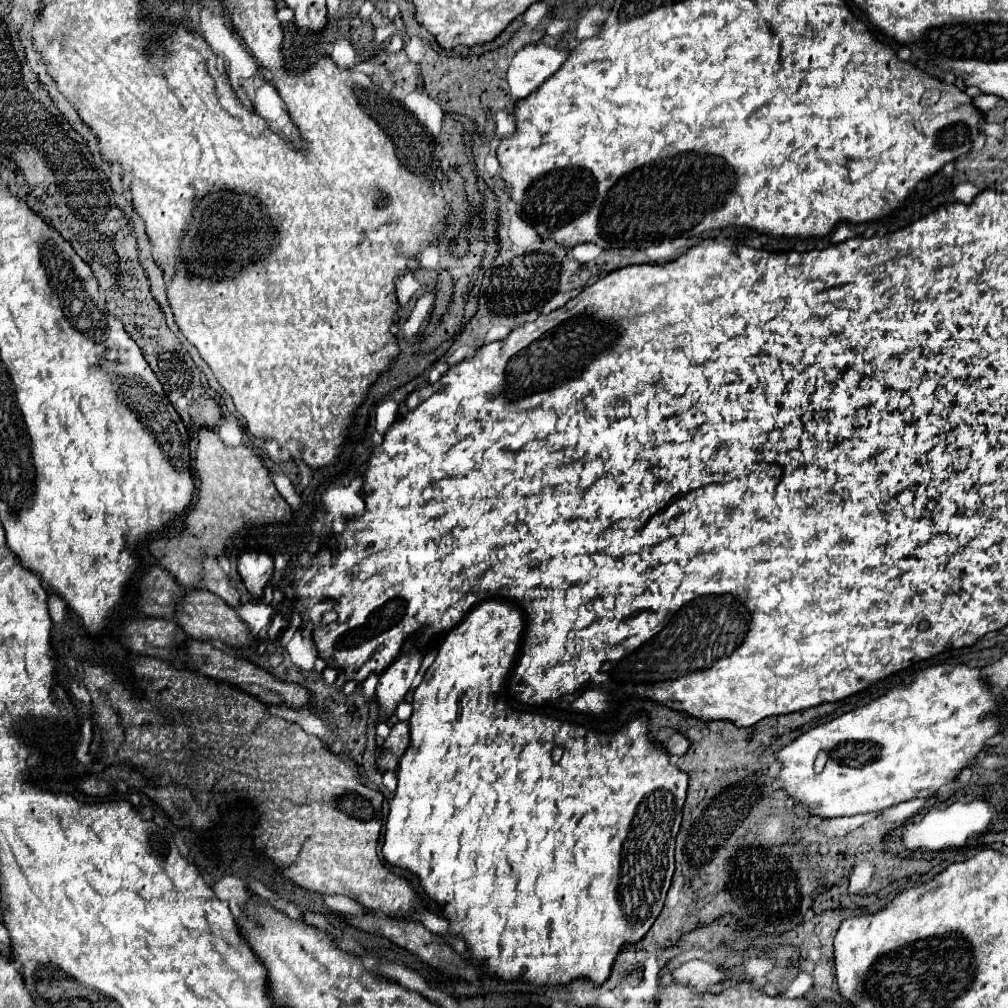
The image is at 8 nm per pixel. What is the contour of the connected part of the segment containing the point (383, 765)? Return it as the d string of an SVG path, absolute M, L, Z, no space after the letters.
M396 722L390 730L390 736L386 738L384 746L382 746L382 754L378 756L376 764L380 770L394 770L400 762L400 758L404 756L406 748L410 744L410 726L408 722Z

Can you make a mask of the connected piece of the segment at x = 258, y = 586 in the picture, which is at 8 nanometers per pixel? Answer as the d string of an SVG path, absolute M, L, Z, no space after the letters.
M242 552L238 558L238 572L252 596L260 598L266 584L272 580L274 562L266 552Z

